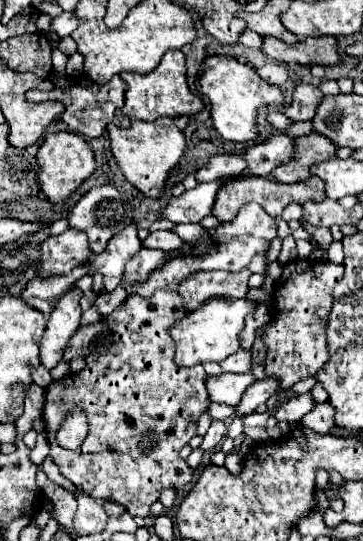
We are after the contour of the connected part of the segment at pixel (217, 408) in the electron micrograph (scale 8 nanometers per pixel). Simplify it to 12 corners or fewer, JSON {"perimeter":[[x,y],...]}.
{"perimeter":[[212,403],[212,419],[228,419],[234,407]]}

